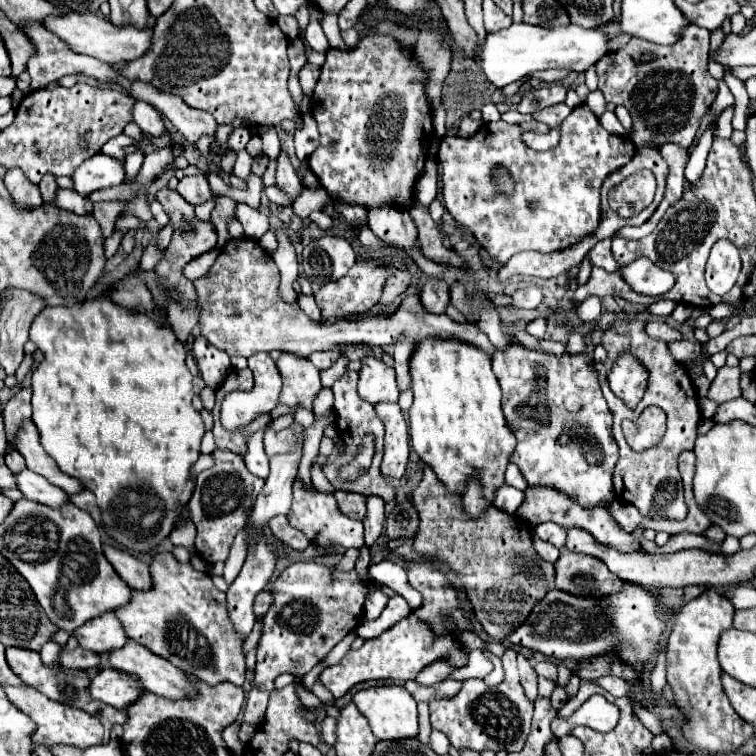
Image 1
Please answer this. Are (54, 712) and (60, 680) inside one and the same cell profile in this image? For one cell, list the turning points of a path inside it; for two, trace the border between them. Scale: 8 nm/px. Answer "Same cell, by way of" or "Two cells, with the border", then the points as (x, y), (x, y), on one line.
Two cells, with the border (24, 684), (30, 688), (34, 687), (39, 693), (53, 701), (80, 709), (89, 715), (95, 716), (104, 725)

